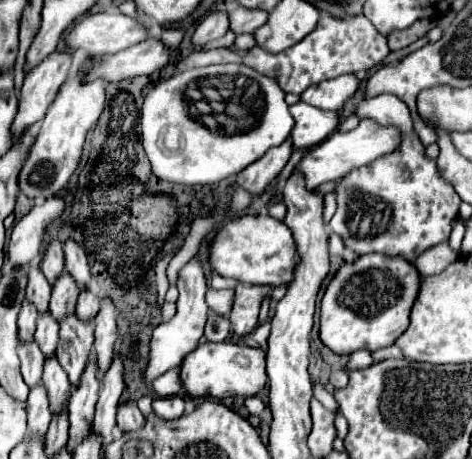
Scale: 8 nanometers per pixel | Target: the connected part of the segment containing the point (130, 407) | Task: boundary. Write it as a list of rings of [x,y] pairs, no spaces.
[[[134,400],[128,402],[120,402],[118,404],[118,428],[120,432],[130,432],[130,430],[138,430],[144,426],[144,416],[138,410]]]

